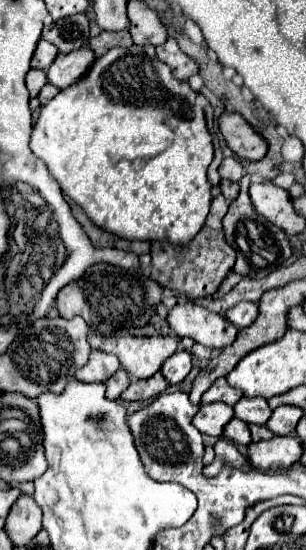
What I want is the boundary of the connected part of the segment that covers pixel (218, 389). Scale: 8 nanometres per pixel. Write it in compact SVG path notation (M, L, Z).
M218 378L202 396L202 402L208 404L208 402L226 402L228 406L234 406L238 400L242 398L242 392L232 388L226 378Z

